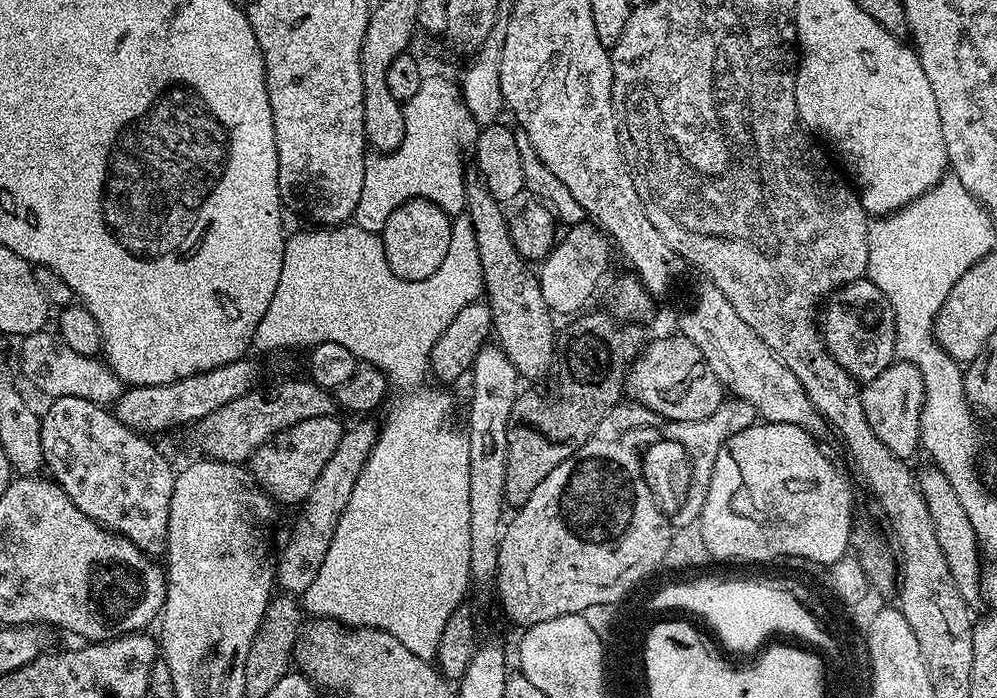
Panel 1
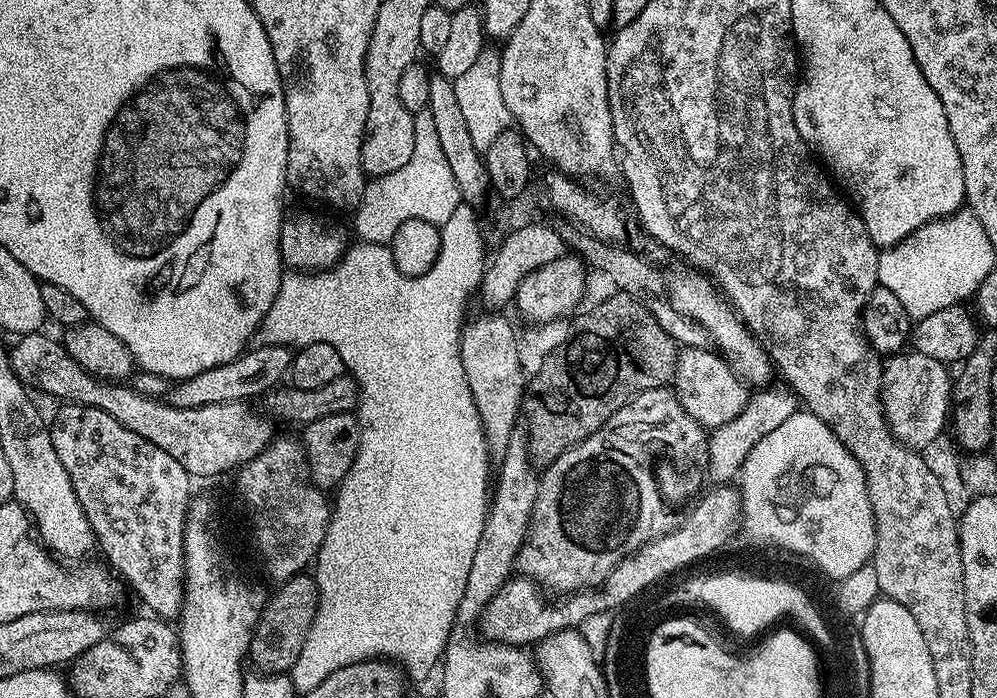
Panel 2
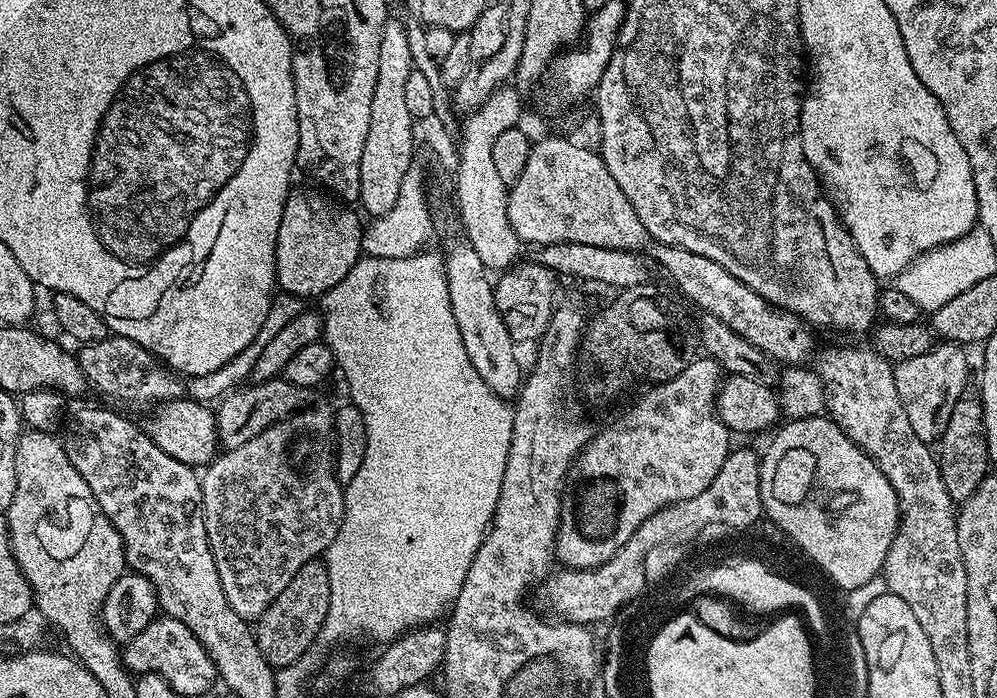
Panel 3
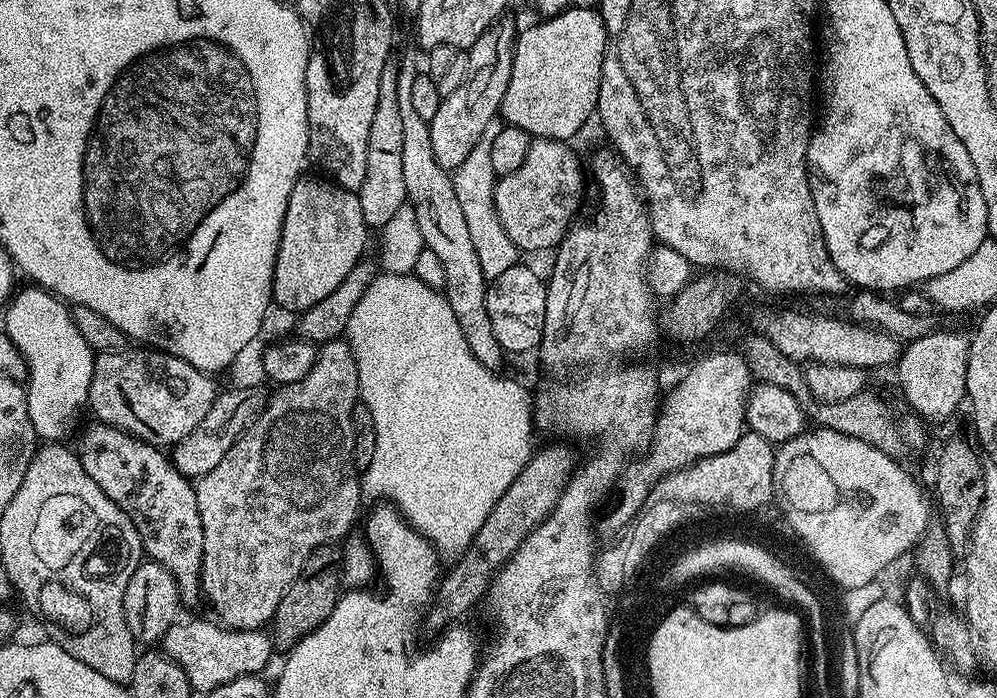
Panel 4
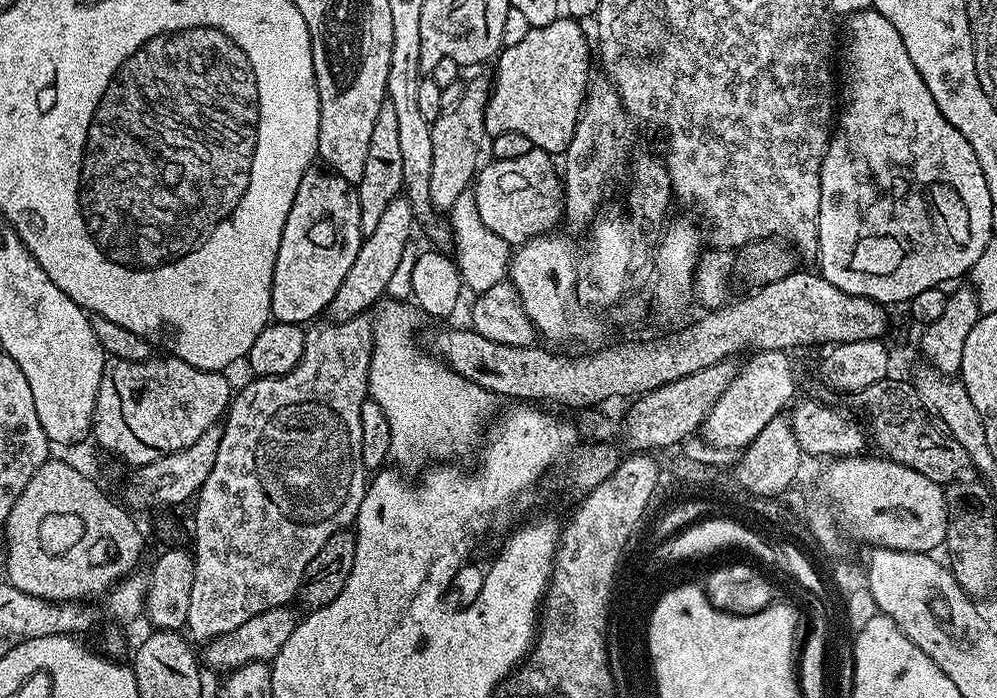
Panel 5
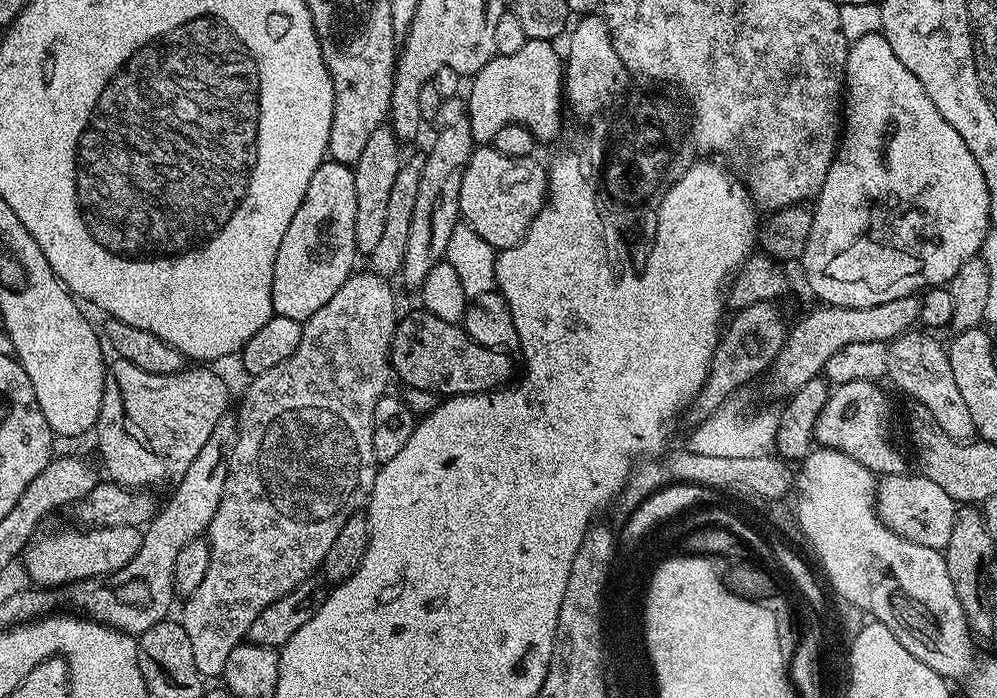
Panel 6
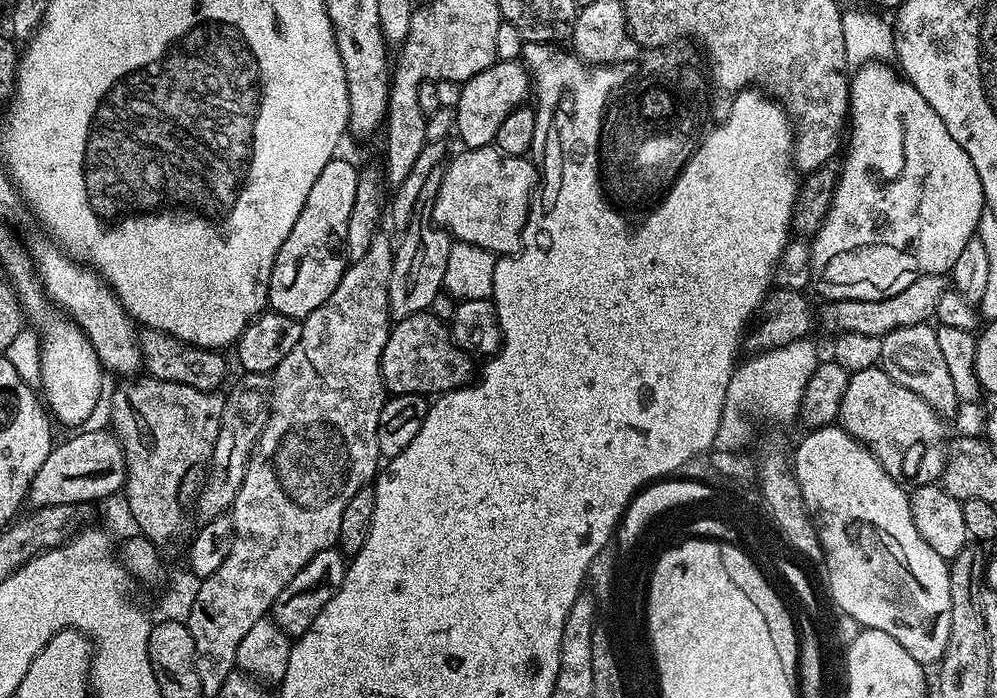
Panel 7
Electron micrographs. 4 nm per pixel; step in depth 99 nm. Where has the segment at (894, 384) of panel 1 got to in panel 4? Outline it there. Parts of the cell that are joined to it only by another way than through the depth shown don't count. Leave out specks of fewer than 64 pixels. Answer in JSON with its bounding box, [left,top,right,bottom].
[894,330,970,421]

